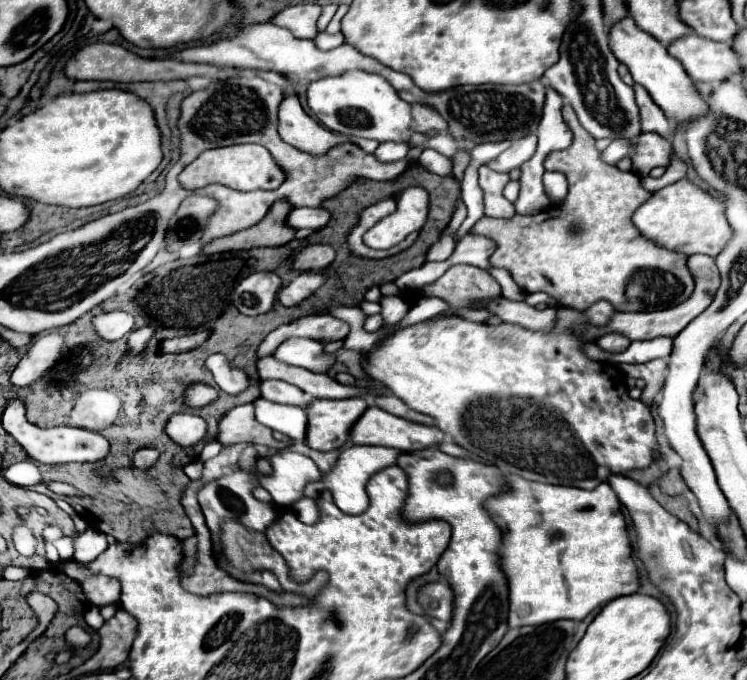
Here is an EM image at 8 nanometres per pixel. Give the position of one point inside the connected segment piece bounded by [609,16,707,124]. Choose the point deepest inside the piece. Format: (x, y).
(663, 77)

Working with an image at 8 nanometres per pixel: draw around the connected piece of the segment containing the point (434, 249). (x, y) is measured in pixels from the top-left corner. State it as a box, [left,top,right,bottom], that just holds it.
[427,232,455,261]

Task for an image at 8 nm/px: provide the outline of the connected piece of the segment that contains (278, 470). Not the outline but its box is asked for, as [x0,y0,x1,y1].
[261,450,323,506]

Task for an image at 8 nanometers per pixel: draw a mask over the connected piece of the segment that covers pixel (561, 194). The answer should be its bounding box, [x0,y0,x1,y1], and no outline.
[543,171,568,203]

